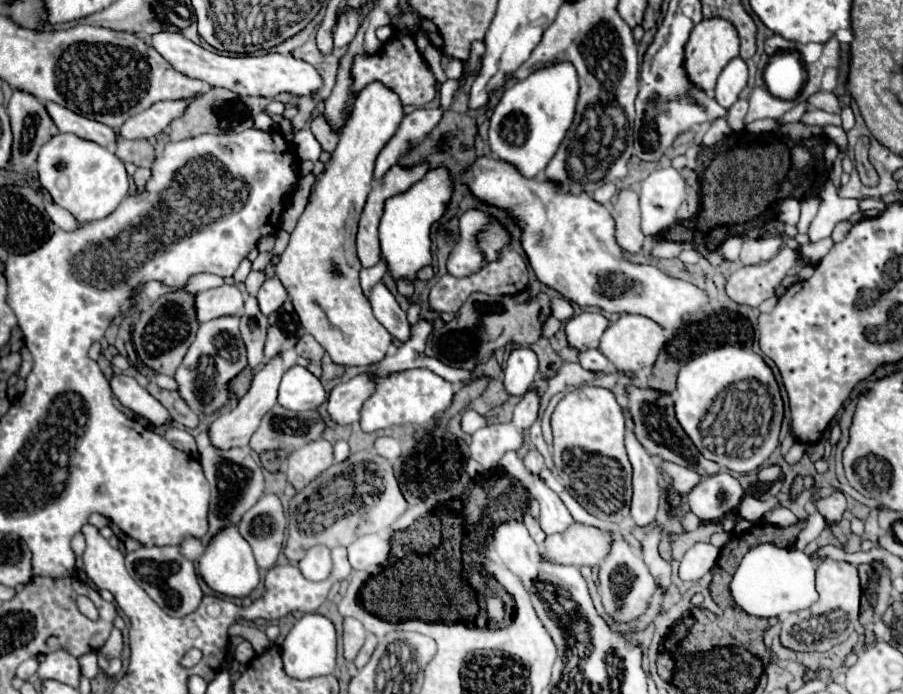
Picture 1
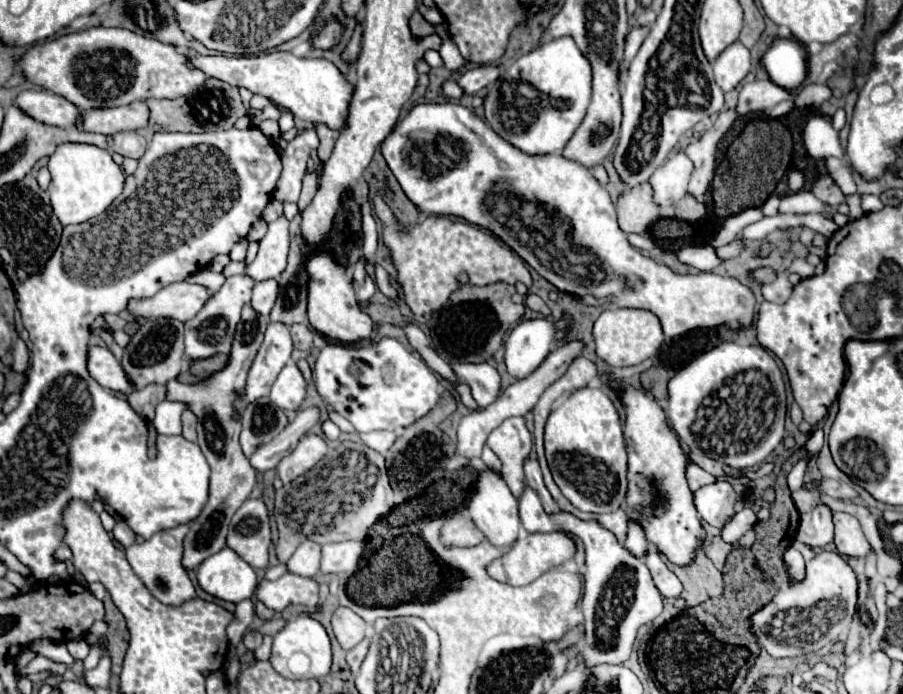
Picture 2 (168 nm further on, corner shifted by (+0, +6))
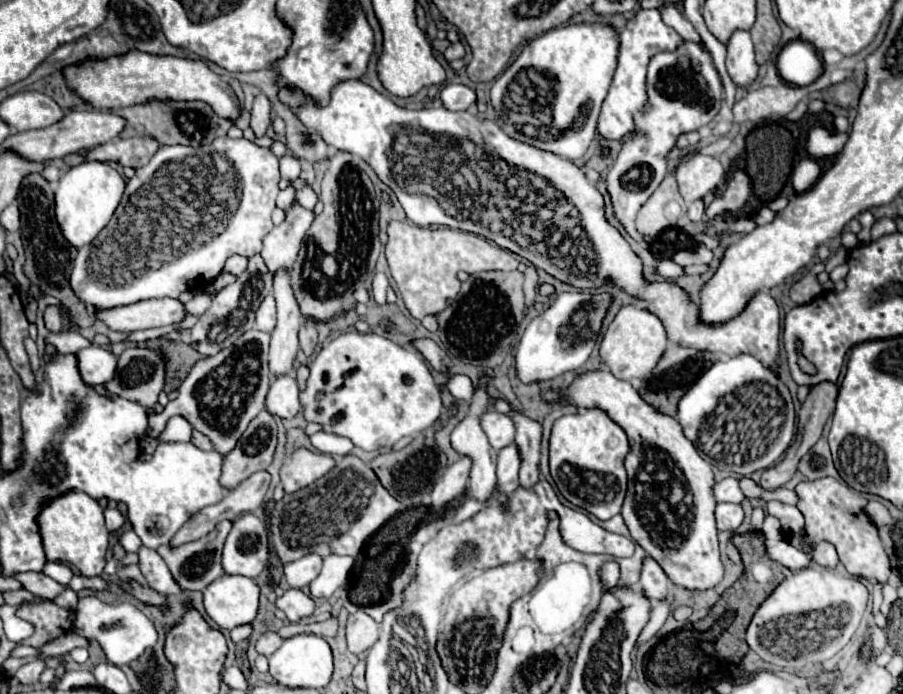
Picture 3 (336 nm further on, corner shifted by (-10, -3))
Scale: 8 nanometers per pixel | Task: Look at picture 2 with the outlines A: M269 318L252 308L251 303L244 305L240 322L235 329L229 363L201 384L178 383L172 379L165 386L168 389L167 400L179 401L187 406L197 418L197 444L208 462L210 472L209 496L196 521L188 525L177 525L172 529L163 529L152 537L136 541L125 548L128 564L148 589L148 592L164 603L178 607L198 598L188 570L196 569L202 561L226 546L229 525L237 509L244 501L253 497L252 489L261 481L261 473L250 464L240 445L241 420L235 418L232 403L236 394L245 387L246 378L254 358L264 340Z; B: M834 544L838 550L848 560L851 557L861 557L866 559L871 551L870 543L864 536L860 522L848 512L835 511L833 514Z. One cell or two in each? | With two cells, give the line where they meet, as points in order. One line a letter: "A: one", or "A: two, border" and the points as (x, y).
A: two, border (189, 526), (183, 539), (183, 556), (180, 559), (181, 564), (187, 570)
B: one

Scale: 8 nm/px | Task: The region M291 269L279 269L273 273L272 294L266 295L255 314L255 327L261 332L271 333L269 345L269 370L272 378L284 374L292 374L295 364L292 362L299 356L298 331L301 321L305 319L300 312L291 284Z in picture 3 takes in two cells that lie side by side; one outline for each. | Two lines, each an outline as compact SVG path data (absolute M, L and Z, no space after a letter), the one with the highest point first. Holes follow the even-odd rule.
M279 269L277 273L273 273L272 295L276 301L277 322L271 333L271 341L269 345L269 370L272 378L284 374L292 374L295 370L295 364L292 367L292 362L296 358L296 352L299 356L299 339L298 331L301 321L305 319L300 312L298 302L295 298L291 284L291 269Z
M273 295L264 297L255 314L255 327L261 332L272 333L277 322L276 301Z

